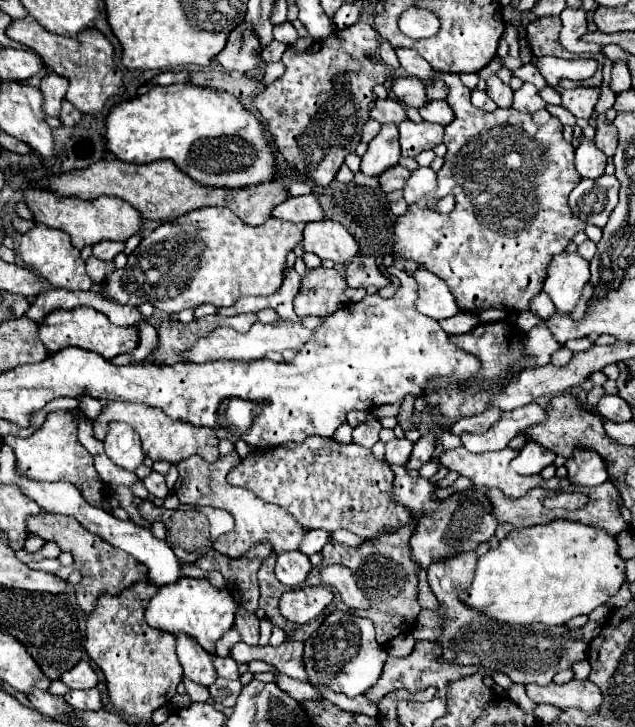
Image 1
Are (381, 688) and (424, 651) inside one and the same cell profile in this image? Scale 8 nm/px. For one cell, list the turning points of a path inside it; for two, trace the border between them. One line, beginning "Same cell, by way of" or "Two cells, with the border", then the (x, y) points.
Same cell, by way of (386, 681)

